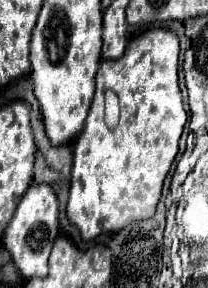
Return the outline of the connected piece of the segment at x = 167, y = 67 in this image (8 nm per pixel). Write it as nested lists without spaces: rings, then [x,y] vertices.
[[[146,30],[128,42],[124,56],[118,60],[100,60],[94,100],[84,130],[78,134],[72,146],[72,184],[66,206],[70,222],[78,226],[84,240],[92,240],[102,232],[118,232],[134,220],[146,220],[154,216],[164,178],[178,154],[178,140],[182,136],[184,124],[186,112],[178,86],[178,36],[172,30]]]

